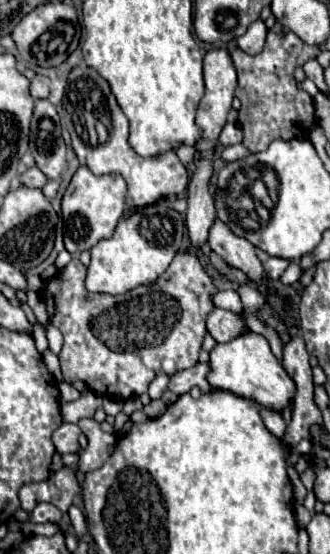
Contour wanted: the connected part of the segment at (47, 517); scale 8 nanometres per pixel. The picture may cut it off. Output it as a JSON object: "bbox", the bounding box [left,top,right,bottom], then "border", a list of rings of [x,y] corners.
{"bbox":[31,504,61,524],"border":[[[37,504],[31,512],[31,522],[53,522],[53,524],[59,524],[61,520],[61,510],[55,508],[53,504]]]}

